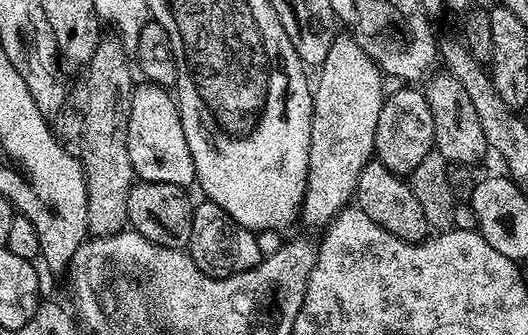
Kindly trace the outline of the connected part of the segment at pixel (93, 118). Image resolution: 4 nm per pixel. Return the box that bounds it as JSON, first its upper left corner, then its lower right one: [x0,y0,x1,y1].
[82,36,136,237]

